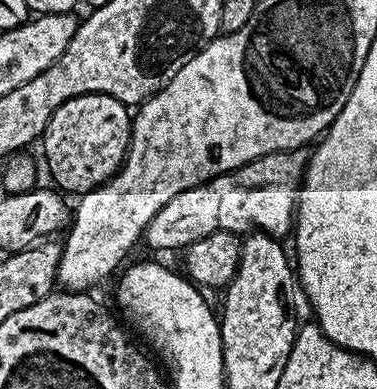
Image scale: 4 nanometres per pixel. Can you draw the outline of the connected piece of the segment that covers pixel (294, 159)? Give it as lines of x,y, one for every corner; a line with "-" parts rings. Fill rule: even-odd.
292,150
290,152
274,152
268,156
257,158
248,164
215,176
203,184
193,186
177,198
167,202
153,216
153,222
149,222
145,233
145,244
151,248
160,248
163,252
173,250
185,250
193,242
203,237
208,237
214,232
234,232
236,234
247,234
252,230
267,232
276,239
282,239
283,235
292,231
295,222
295,210
299,202
299,189
303,182
303,174
307,166
309,156
306,151

